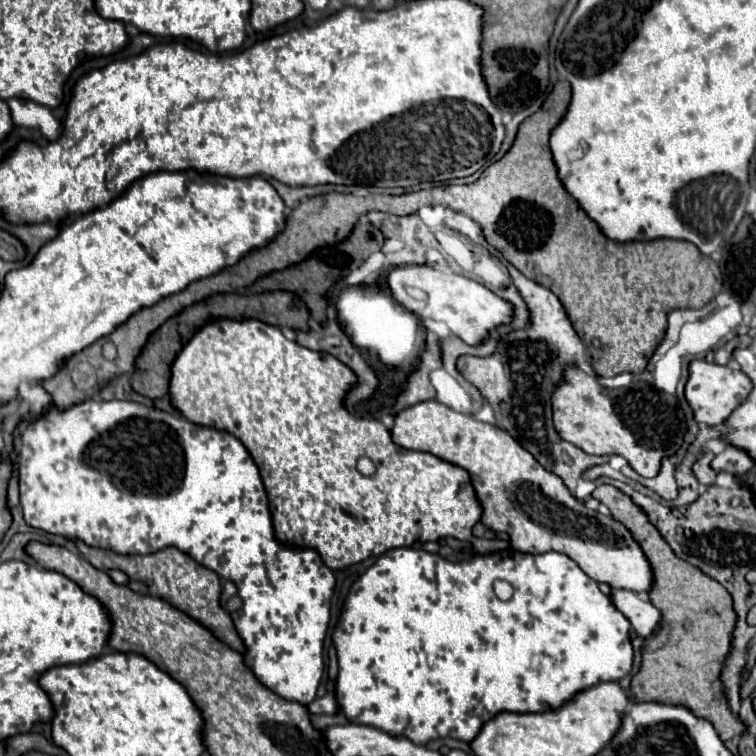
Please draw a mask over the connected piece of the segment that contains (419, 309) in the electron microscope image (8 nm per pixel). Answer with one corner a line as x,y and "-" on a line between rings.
404,265
394,267
386,277
388,287
398,303
402,303
408,311
418,317
442,321
450,327
450,331
460,337
466,345
478,347
496,333
498,325
510,325
514,319
514,307
510,301
498,297
488,287
446,269
436,269
428,265

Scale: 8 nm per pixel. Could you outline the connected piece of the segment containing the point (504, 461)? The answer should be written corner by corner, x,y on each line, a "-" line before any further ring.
428,401
396,415
392,439
404,449
432,453
434,457
464,467
484,507
482,523
488,529
508,533
514,549
524,553
558,551
576,561
594,581
636,593
652,591
654,571
632,531
620,521
598,521
596,511
578,501
558,475
546,471
504,429
476,421
438,401

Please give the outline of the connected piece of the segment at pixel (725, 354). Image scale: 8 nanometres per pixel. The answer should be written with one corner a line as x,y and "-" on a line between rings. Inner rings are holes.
732,339
732,341
728,341
726,345
722,345
720,349
716,349
716,351
714,351
716,363
718,363
718,365
728,365
728,363
732,361
732,353
734,353
736,347
738,347
738,339

